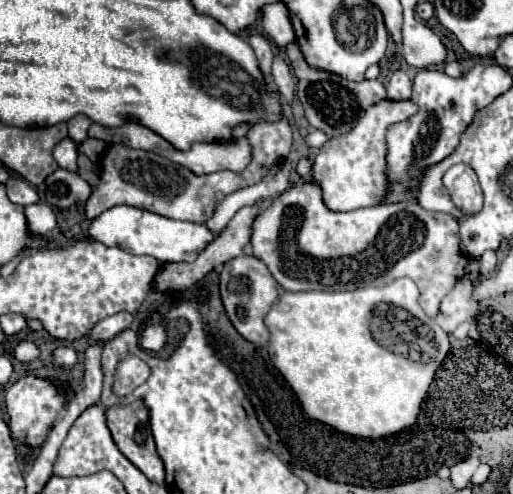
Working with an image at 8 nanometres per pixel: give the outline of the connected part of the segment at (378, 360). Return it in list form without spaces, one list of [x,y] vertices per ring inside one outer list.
[[[396,279],[390,285],[384,287],[368,287],[368,289],[356,289],[356,291],[338,291],[338,293],[326,293],[326,291],[304,291],[304,293],[284,293],[270,309],[266,315],[266,327],[270,329],[270,343],[268,343],[268,353],[272,357],[272,363],[276,369],[282,373],[282,377],[288,381],[288,385],[294,389],[298,395],[302,409],[306,411],[308,417],[326,423],[334,427],[340,433],[348,433],[352,437],[364,437],[364,439],[382,439],[396,435],[408,427],[414,427],[418,421],[418,413],[422,407],[422,401],[428,393],[430,383],[434,381],[434,373],[444,361],[444,357],[450,351],[450,337],[440,325],[430,319],[418,305],[418,287],[412,279]]]

